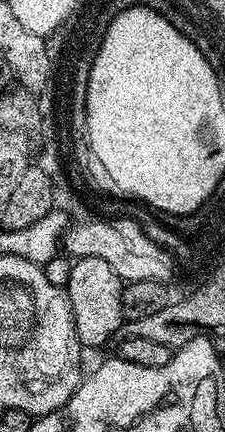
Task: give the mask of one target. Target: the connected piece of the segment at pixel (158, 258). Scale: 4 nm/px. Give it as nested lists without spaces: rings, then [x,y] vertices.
[[[114,216],[112,219],[95,219],[70,224],[65,230],[63,249],[70,258],[90,257],[103,259],[111,266],[111,271],[119,275],[122,282],[166,280],[165,273],[175,269],[175,262],[166,250],[149,239],[140,224],[129,216]]]

